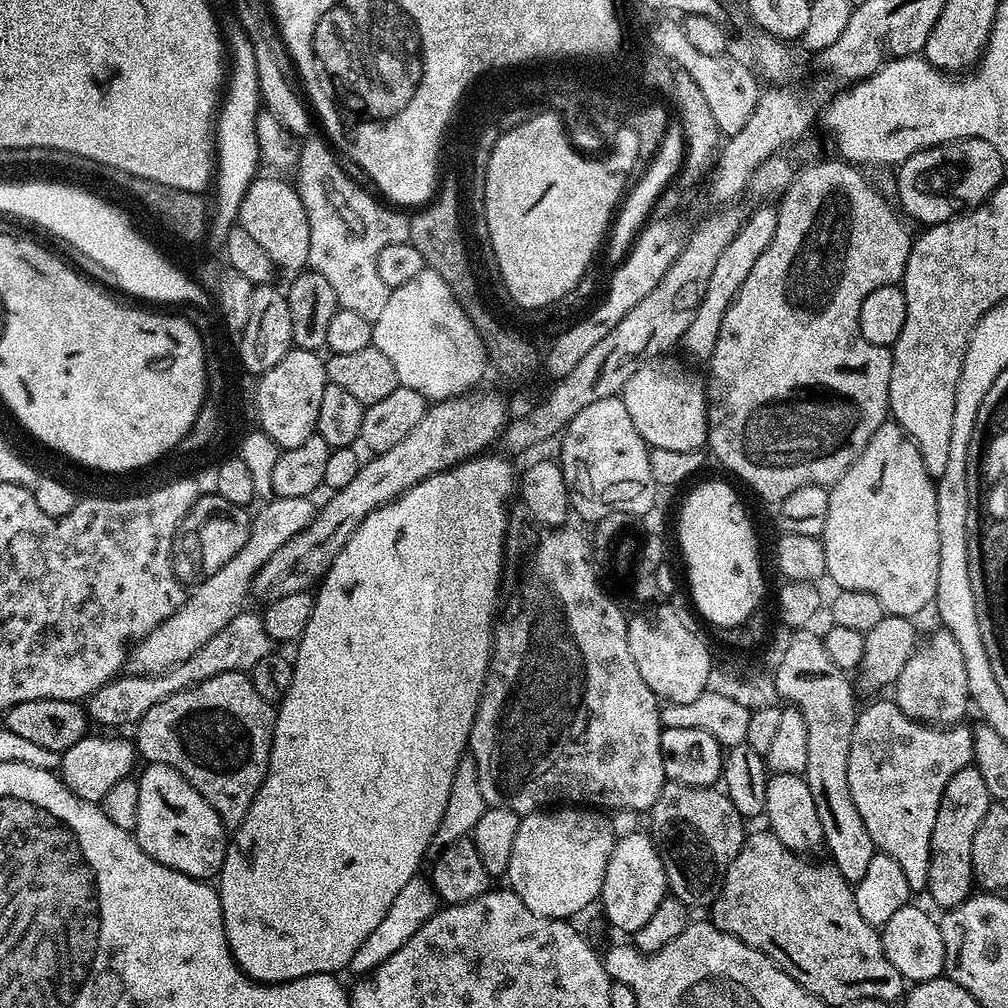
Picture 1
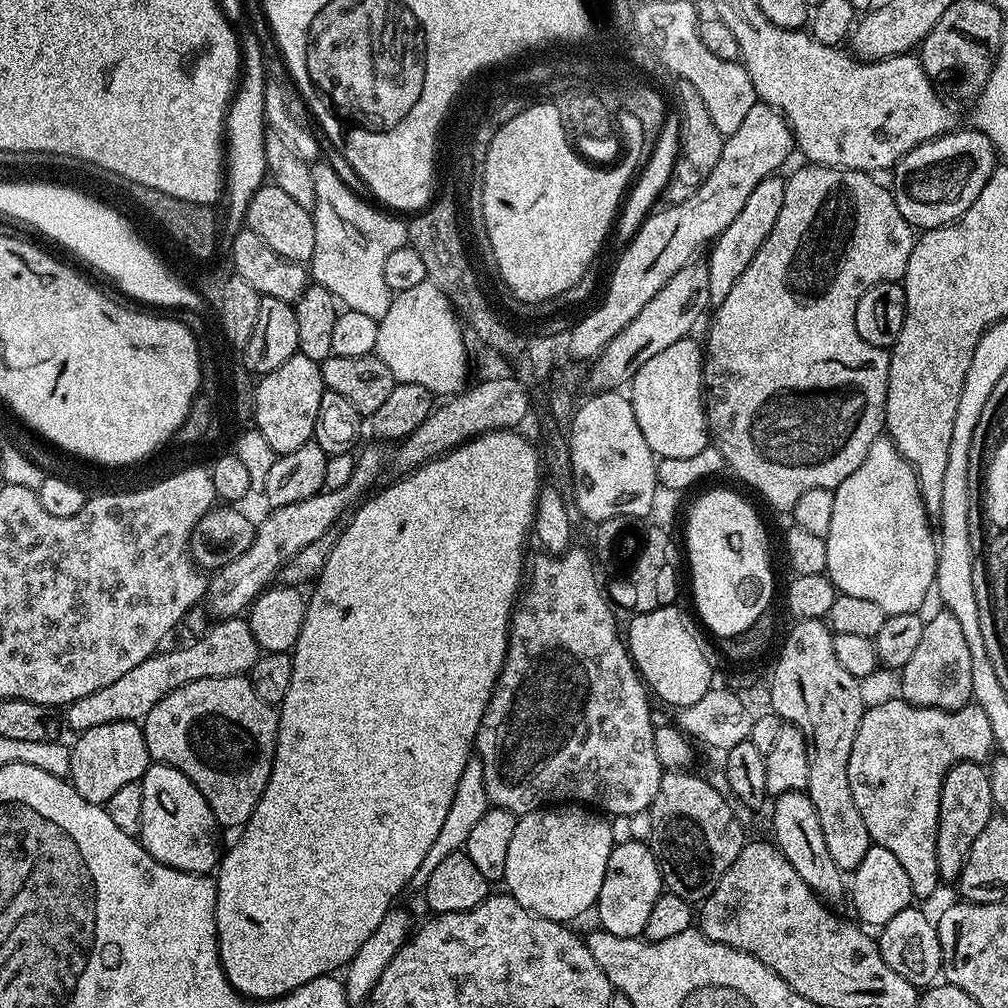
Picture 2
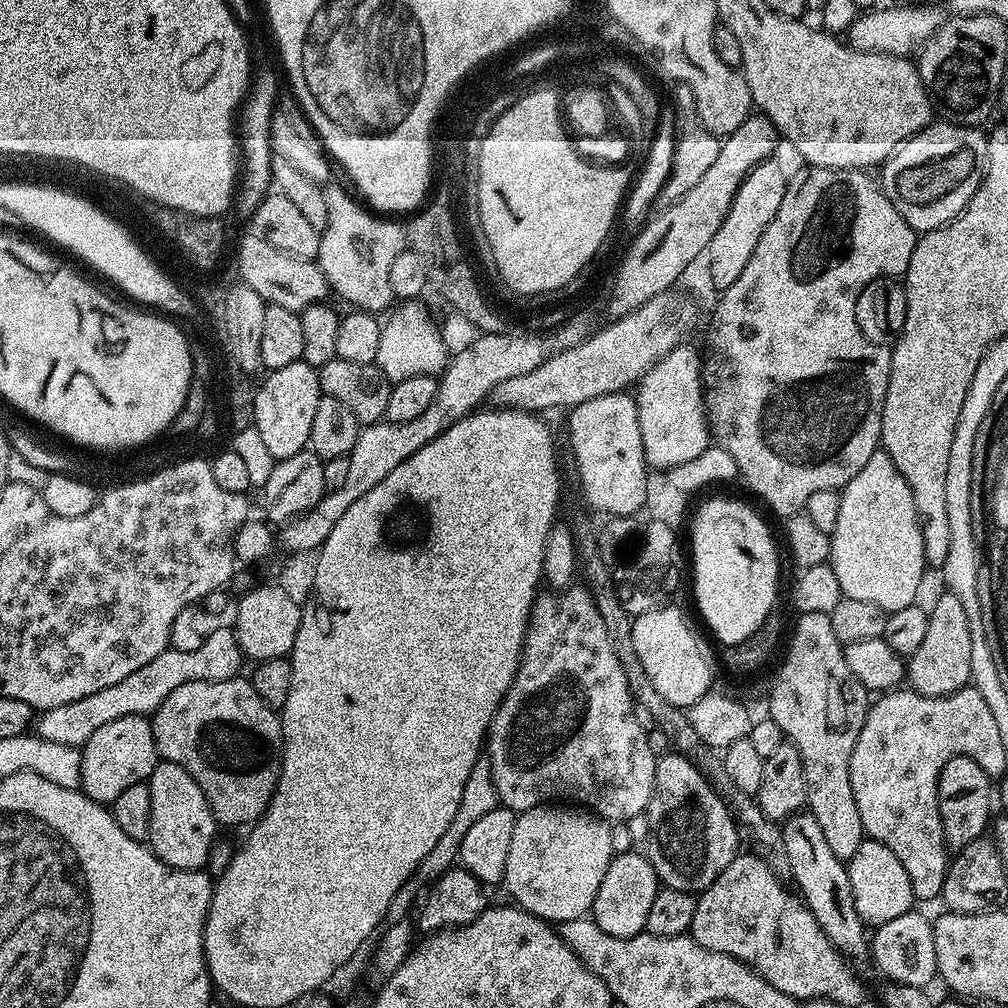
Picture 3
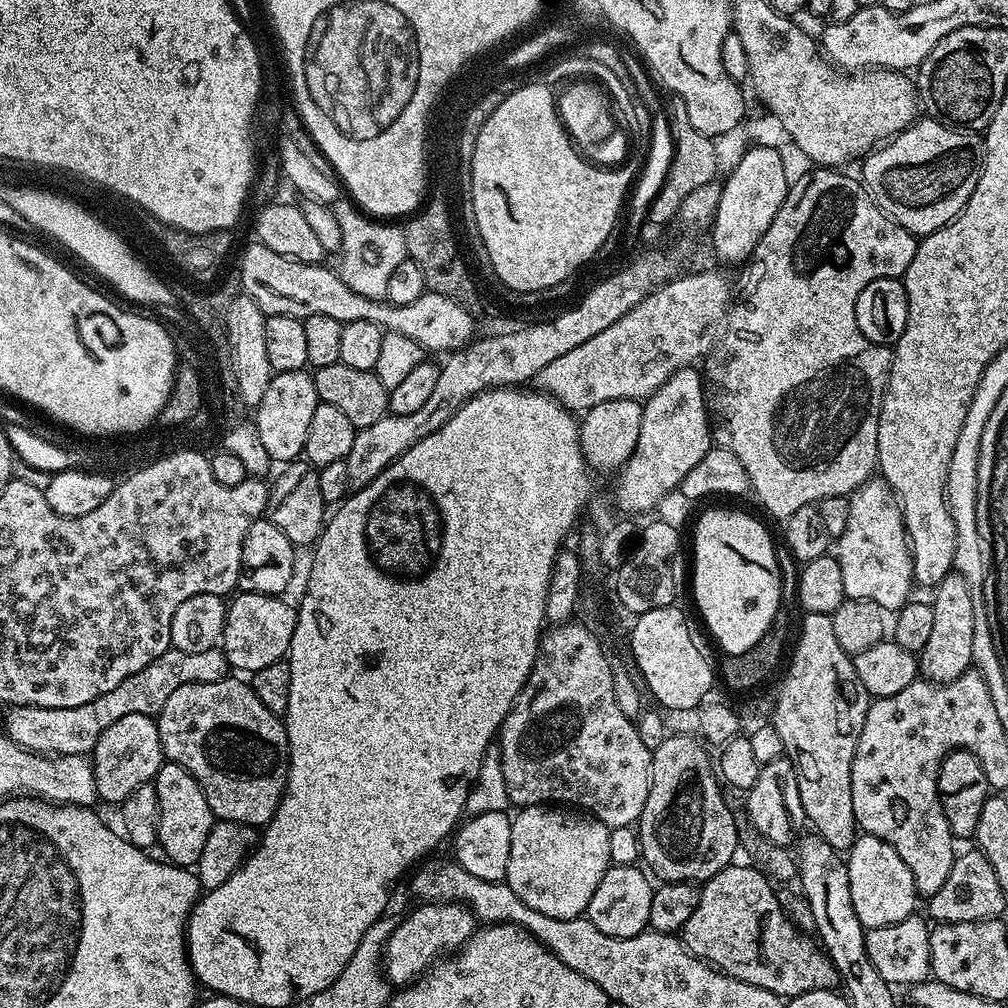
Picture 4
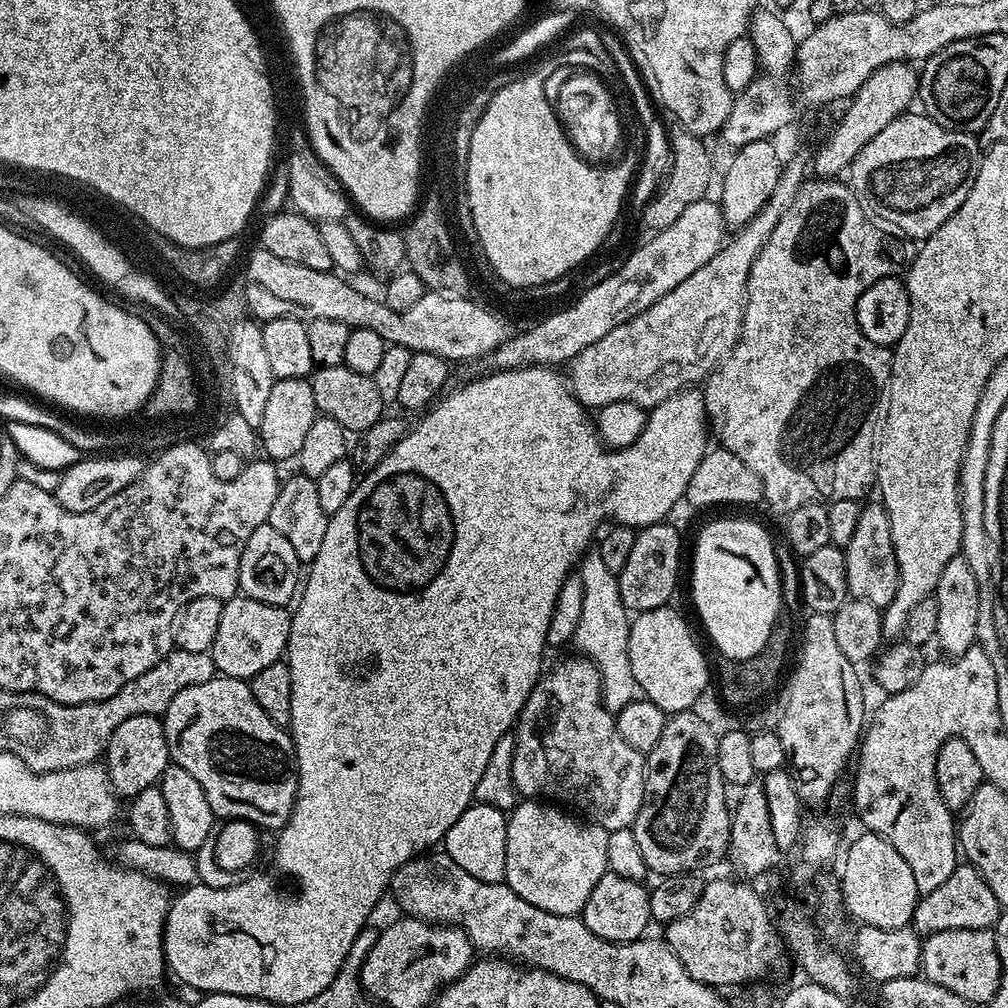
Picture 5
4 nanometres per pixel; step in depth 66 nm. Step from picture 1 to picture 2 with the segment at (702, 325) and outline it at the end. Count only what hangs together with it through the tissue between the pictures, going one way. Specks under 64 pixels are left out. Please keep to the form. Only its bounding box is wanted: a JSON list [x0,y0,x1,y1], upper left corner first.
[706,174,785,305]

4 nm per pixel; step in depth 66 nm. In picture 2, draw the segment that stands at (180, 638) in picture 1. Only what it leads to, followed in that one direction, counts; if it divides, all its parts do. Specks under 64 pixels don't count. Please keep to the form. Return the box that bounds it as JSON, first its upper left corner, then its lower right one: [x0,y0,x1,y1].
[206,448,383,618]

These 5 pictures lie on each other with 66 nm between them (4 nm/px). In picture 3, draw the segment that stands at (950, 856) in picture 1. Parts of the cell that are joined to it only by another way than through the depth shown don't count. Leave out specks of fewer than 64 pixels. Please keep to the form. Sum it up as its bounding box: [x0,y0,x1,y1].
[938,756,994,850]

